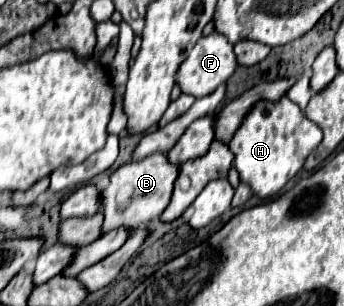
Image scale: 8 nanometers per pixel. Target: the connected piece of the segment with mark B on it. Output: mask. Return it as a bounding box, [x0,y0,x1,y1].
[101,153,179,233]

